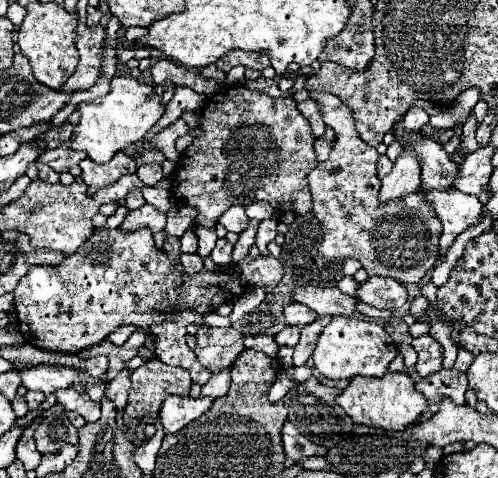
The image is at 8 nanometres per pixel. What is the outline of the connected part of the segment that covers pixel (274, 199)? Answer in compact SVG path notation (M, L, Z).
M235 86L235 88L225 88L223 93L219 93L209 98L205 108L203 108L203 114L199 118L199 128L203 130L203 136L195 138L193 144L189 146L189 150L185 150L177 162L177 170L175 170L175 176L173 176L173 194L177 200L189 204L189 206L195 206L199 210L199 216L195 218L195 226L205 226L205 228L211 228L217 224L219 216L233 204L241 204L241 206L249 206L251 202L255 200L263 200L263 202L269 202L279 214L283 212L295 212L295 214L307 214L311 212L311 192L309 192L309 184L307 184L307 174L317 166L317 158L315 158L315 152L313 152L313 142L315 142L315 136L311 132L311 126L309 126L309 120L299 114L297 110L297 102L291 98L291 96L281 96L281 98L271 98L263 92L253 92L245 86Z

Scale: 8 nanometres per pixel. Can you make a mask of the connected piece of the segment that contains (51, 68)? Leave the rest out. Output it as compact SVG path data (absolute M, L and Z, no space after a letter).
M33 2L27 6L25 20L17 32L17 44L21 48L21 54L25 54L29 58L33 76L37 78L37 82L41 82L53 90L63 88L63 84L75 72L77 62L79 62L79 54L77 54L75 42L73 42L75 40L73 38L75 22L77 22L77 16L67 12L61 4Z

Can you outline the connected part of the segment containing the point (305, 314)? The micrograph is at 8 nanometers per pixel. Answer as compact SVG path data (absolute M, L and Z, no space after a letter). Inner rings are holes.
M297 302L287 304L283 308L283 314L285 314L287 326L301 326L301 328L311 324L317 318L317 314L311 312L311 308L307 308L305 304L297 304Z

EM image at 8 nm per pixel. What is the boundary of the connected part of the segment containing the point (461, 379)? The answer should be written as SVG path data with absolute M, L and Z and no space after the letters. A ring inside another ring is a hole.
M439 370L431 374L427 380L415 384L415 388L427 396L429 408L437 408L441 398L451 398L455 404L465 404L467 376L459 370Z

